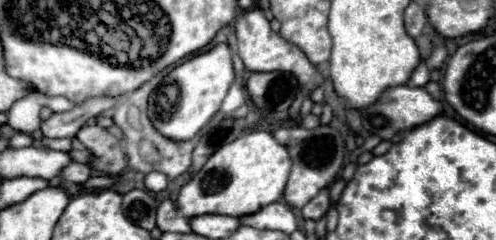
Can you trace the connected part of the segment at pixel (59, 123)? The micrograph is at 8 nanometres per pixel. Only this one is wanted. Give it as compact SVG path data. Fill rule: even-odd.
M90 98L68 112L58 112L42 122L42 134L48 138L74 138L76 132L90 120L112 106L112 98Z

